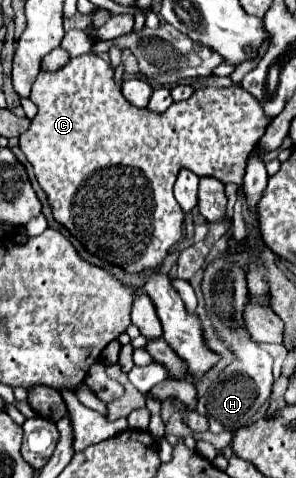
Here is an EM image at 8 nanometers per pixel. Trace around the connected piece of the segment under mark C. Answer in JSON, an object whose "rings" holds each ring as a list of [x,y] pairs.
{"rings":[[[92,54],[70,58],[54,72],[42,70],[32,86],[30,100],[38,106],[38,114],[30,122],[30,128],[20,136],[20,150],[32,164],[36,180],[48,196],[54,220],[78,238],[90,254],[106,260],[108,264],[120,266],[128,274],[150,272],[144,282],[144,292],[152,300],[162,322],[164,340],[182,360],[188,362],[188,374],[200,378],[218,362],[218,356],[206,348],[198,316],[186,312],[180,294],[170,284],[170,278],[156,272],[170,246],[174,246],[182,236],[184,212],[172,194],[172,186],[182,168],[192,170],[196,176],[210,176],[218,178],[222,184],[232,182],[240,186],[246,160],[258,138],[266,132],[270,118],[264,114],[260,102],[250,92],[242,90],[242,86],[198,88],[188,100],[174,102],[164,114],[138,110],[124,98],[110,64]]]}

